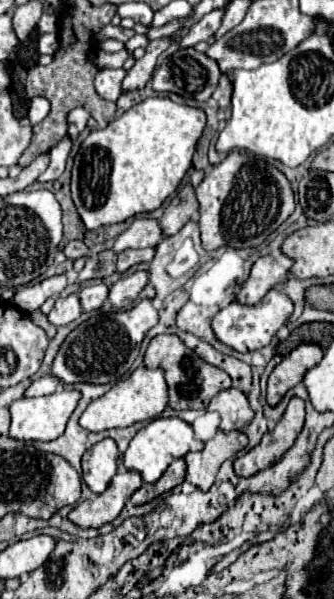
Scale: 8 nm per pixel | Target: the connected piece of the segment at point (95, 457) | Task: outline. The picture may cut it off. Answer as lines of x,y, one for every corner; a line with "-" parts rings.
103,439
85,451
81,461
83,479
93,493
103,493
107,489
111,477
117,473
117,459
119,451
113,439

